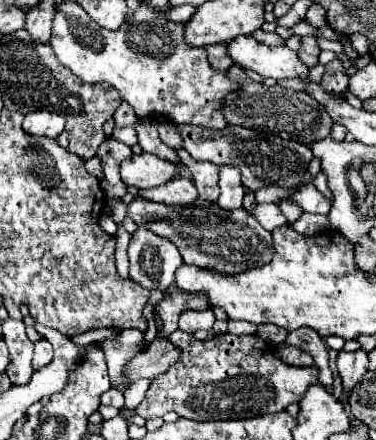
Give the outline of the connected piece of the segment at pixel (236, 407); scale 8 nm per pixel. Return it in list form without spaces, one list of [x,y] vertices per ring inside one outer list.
[[[174,331],[168,337],[174,345],[182,349],[180,359],[166,371],[162,377],[156,377],[146,391],[144,401],[134,409],[140,417],[162,417],[168,411],[176,411],[180,417],[194,419],[194,421],[218,421],[218,419],[250,419],[250,417],[260,417],[266,413],[278,413],[284,411],[290,403],[300,403],[304,397],[306,389],[310,385],[318,383],[318,367],[294,367],[278,359],[270,345],[258,337],[258,335],[216,335],[208,341],[198,341],[190,333],[184,331]]]

